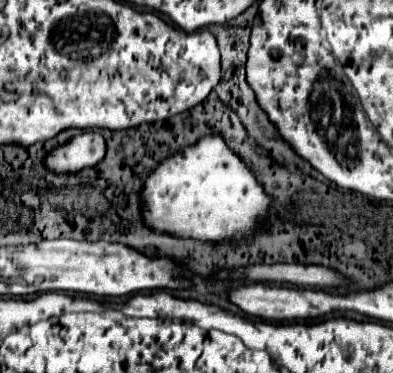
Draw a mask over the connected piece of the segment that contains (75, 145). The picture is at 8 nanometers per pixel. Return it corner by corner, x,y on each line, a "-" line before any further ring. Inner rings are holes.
96,132
74,136
68,144
58,146
48,154
46,166
54,172
78,172
88,166
96,166
106,154
104,138

